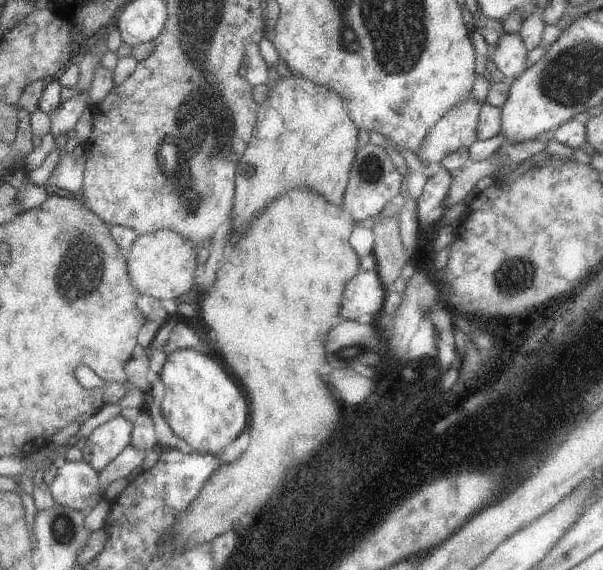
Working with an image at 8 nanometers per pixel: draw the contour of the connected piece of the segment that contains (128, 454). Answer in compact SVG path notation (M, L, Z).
M129 444L112 462L109 462L101 471L98 472L100 483L100 494L107 484L117 478L129 476L135 468L140 467L146 452L138 447Z

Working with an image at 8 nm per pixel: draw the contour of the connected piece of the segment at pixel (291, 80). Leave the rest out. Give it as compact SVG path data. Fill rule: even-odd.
M291 73L289 76L279 76L271 86L268 88L268 94L264 102L261 102L256 109L256 122L252 136L249 138L248 144L246 145L244 154L241 154L240 160L237 162L237 167L234 173L234 196L232 201L232 208L230 213L230 220L227 222L233 223L234 235L230 239L231 245L238 240L238 236L244 233L244 226L248 225L249 221L252 221L254 217L264 207L272 201L273 198L279 197L282 193L288 192L293 187L304 186L306 189L316 191L328 200L333 205L341 205L342 193L344 192L345 186L348 182L348 173L350 172L357 147L357 134L358 129L353 125L350 120L349 114L339 97L339 94L331 88L325 87L324 85L317 85L315 82L305 79L300 75Z

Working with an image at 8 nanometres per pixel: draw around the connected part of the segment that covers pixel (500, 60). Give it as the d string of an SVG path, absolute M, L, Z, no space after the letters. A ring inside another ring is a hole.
M502 32L491 60L495 68L504 78L517 79L526 69L527 50L521 43L517 33Z

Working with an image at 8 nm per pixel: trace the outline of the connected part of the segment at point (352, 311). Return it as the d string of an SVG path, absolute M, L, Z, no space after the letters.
M375 269L357 272L342 291L338 316L355 321L375 320L380 312L384 290Z

